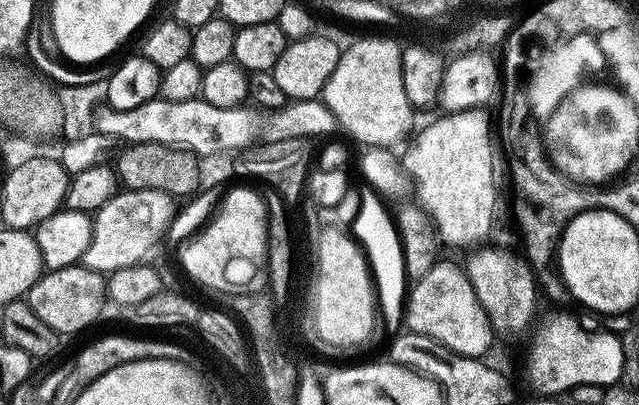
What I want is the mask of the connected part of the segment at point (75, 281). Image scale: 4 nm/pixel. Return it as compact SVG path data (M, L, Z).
M83 263L67 265L61 269L50 269L40 274L40 278L26 294L28 306L55 333L80 333L88 329L100 317L106 304L105 274L87 269Z

